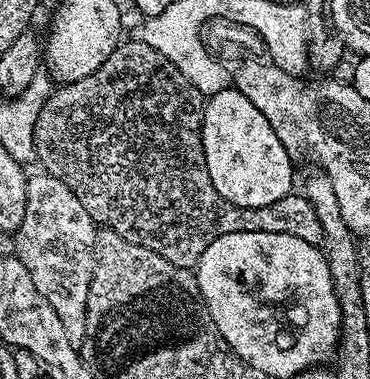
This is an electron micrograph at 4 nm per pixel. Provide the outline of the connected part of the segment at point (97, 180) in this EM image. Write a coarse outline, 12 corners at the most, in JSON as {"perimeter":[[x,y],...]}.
{"perimeter":[[145,42],[53,89],[36,158],[97,227],[195,267],[319,243],[303,193],[218,196],[205,99]]}

